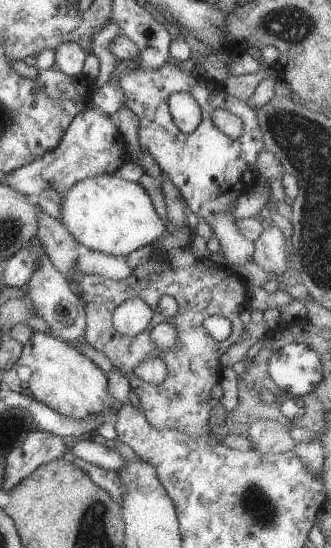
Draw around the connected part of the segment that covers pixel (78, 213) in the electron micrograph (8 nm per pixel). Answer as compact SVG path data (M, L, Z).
M102 174L79 181L63 195L61 224L80 242L82 248L116 257L152 244L166 231L166 221L154 207L147 191L137 182Z

